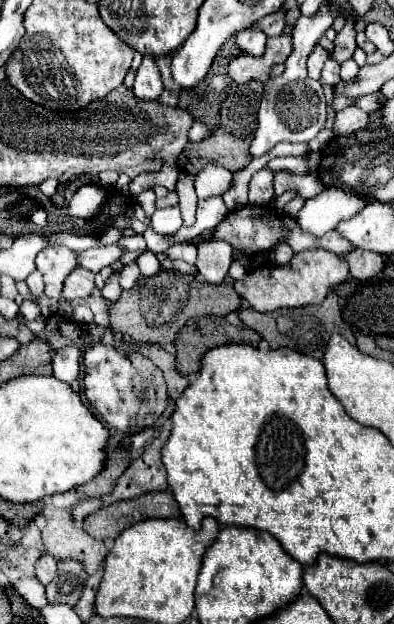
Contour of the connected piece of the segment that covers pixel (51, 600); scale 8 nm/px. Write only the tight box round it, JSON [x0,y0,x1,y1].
[46,560,88,606]

